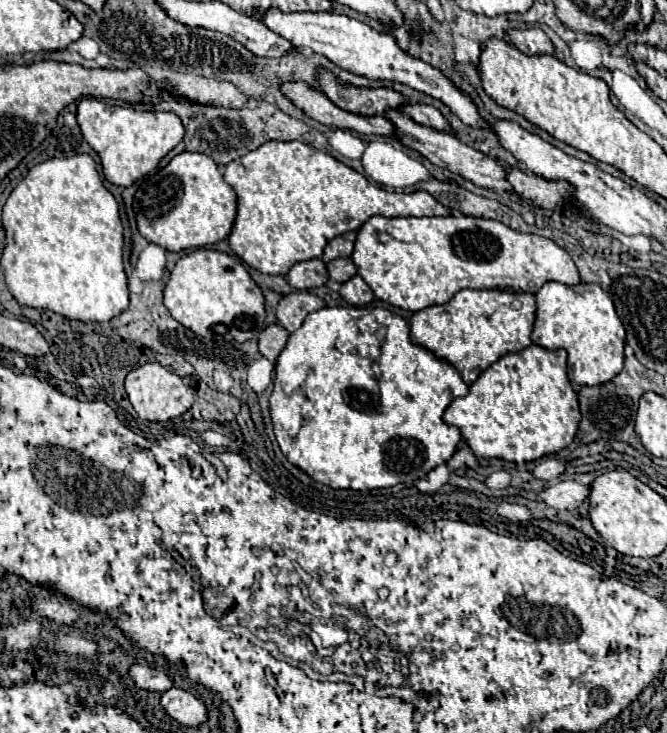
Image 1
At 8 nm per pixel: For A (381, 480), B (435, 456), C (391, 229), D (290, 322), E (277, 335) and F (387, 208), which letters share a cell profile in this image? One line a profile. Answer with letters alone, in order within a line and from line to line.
A B
C
D
E
F

